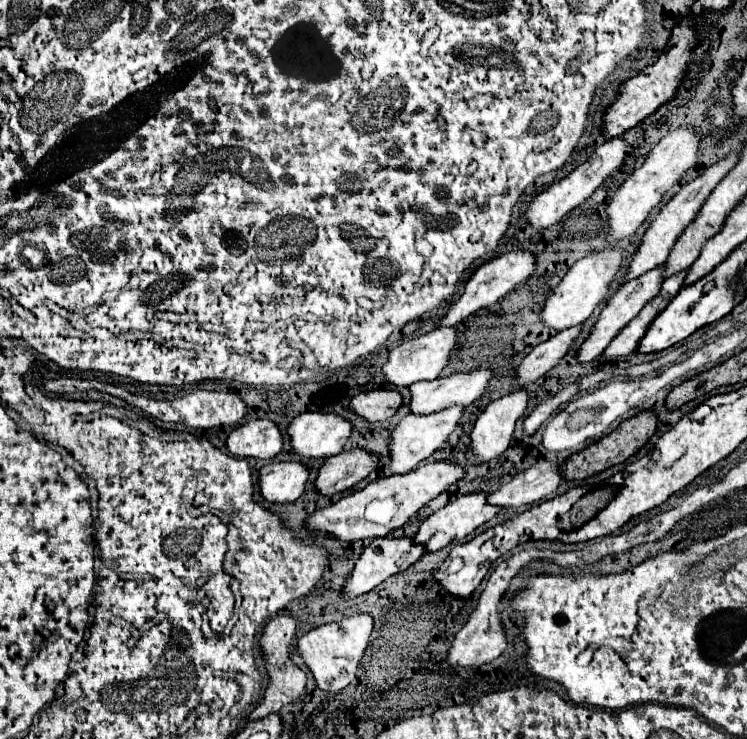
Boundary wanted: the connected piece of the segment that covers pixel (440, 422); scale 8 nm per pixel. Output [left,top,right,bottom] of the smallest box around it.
[390,406,466,474]

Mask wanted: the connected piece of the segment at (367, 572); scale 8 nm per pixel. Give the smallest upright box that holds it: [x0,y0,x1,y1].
[342,536,426,598]

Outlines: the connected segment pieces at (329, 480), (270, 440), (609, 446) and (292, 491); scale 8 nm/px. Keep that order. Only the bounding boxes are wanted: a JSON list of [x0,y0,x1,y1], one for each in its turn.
[[316,448,380,496],[226,420,284,460],[562,410,658,480],[260,462,308,502]]

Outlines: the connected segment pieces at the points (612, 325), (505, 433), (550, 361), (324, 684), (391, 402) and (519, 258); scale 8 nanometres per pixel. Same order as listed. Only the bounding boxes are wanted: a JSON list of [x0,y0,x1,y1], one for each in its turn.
[[578,262,664,362],[470,388,530,464],[516,326,582,386],[298,614,374,692],[350,390,404,422],[442,250,538,326]]

